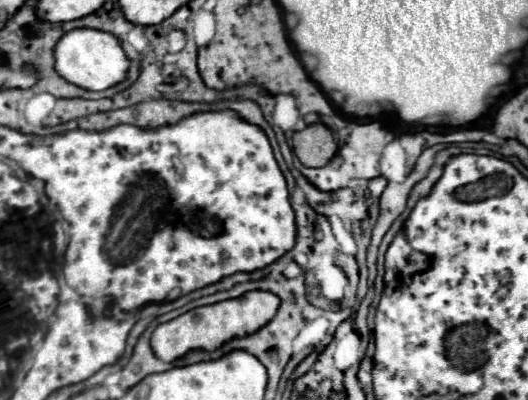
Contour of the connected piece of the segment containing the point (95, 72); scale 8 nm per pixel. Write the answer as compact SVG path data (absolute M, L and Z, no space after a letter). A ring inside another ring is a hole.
M75 28L63 34L53 48L53 56L55 56L57 74L65 78L67 82L81 86L85 90L111 88L119 84L127 76L127 70L129 70L129 60L123 48L119 46L117 38L113 38L113 34L109 32L93 30L93 28Z

